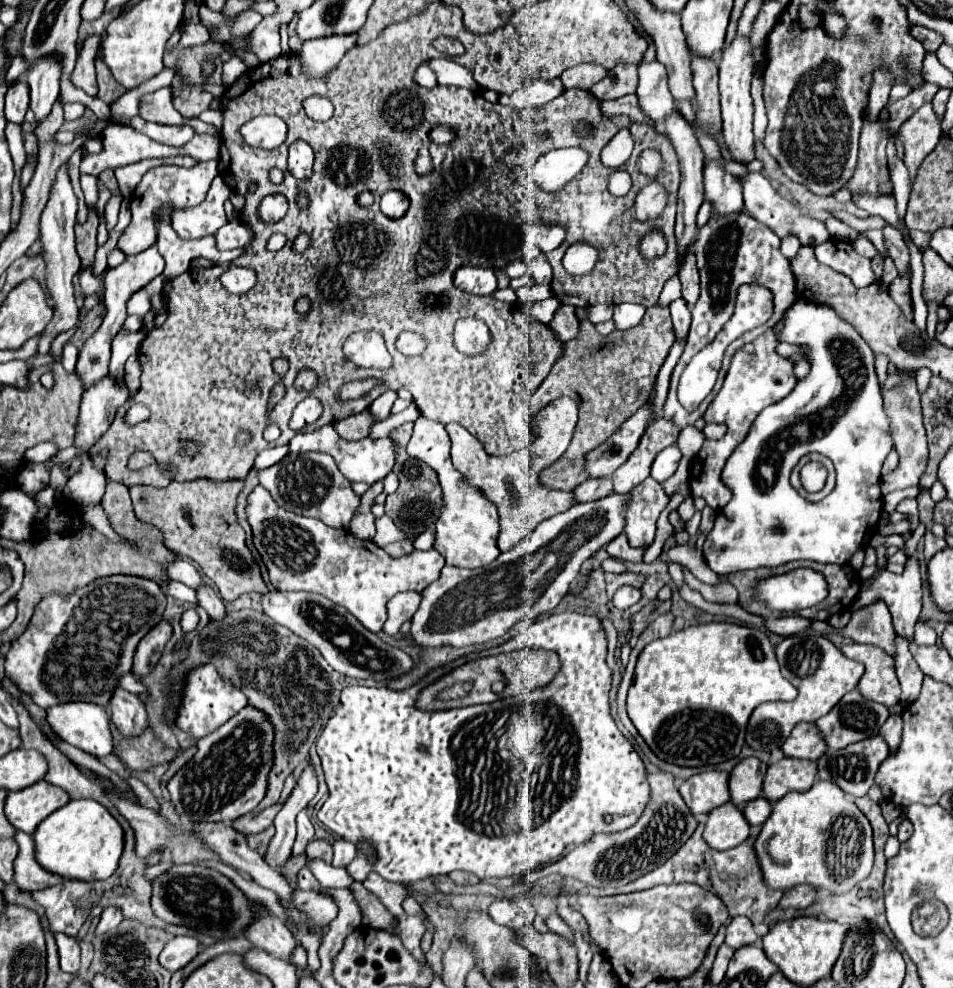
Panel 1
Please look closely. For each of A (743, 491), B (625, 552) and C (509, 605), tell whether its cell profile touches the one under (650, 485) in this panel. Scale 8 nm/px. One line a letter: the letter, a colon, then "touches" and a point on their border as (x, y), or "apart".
A: apart
B: touches (630, 544)
C: touches (625, 512)

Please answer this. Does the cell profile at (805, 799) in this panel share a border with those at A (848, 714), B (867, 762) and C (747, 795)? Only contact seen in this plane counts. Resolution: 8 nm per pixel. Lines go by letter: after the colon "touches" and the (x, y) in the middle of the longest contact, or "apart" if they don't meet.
A: apart
B: touches (842, 790)
C: apart

